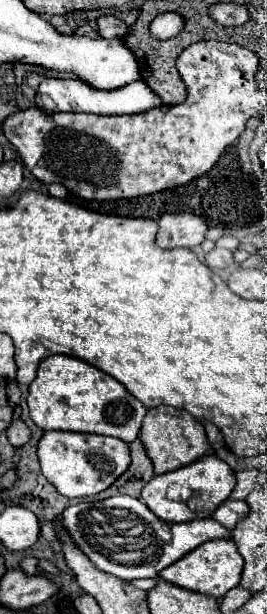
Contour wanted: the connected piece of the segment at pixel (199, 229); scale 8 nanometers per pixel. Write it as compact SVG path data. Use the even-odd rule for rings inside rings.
M167 213L159 219L157 245L161 249L195 247L205 239L207 223L193 213Z

